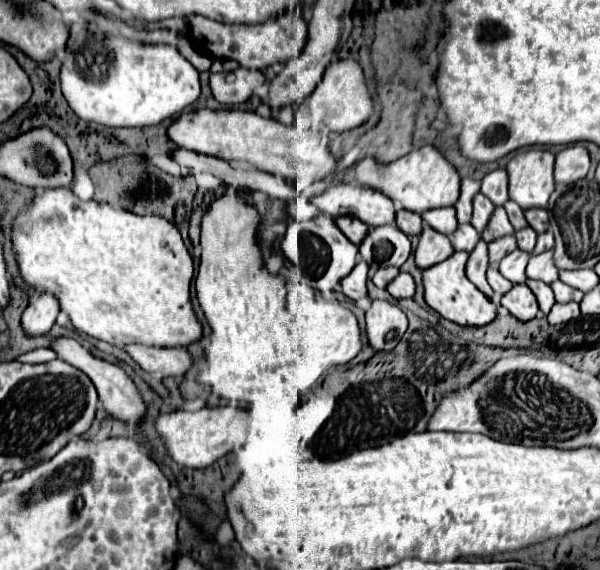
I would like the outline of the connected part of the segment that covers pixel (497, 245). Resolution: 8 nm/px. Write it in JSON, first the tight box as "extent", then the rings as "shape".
{"extent":[489,234,517,266],"shape":[[[513,234],[489,242],[489,262],[491,262],[491,266],[497,266],[497,262],[503,256],[507,256],[509,252],[513,252],[515,248],[517,248],[517,242],[515,242],[515,236]]]}

